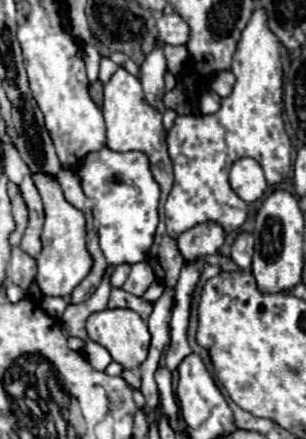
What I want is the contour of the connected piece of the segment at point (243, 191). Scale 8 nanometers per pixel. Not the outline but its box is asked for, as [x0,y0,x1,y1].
[230,157,266,203]

